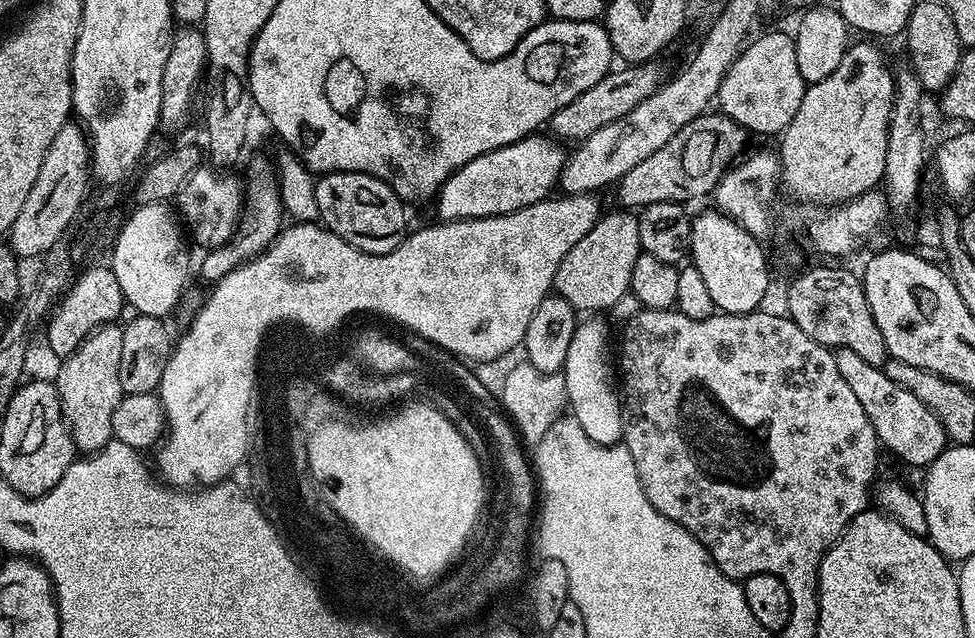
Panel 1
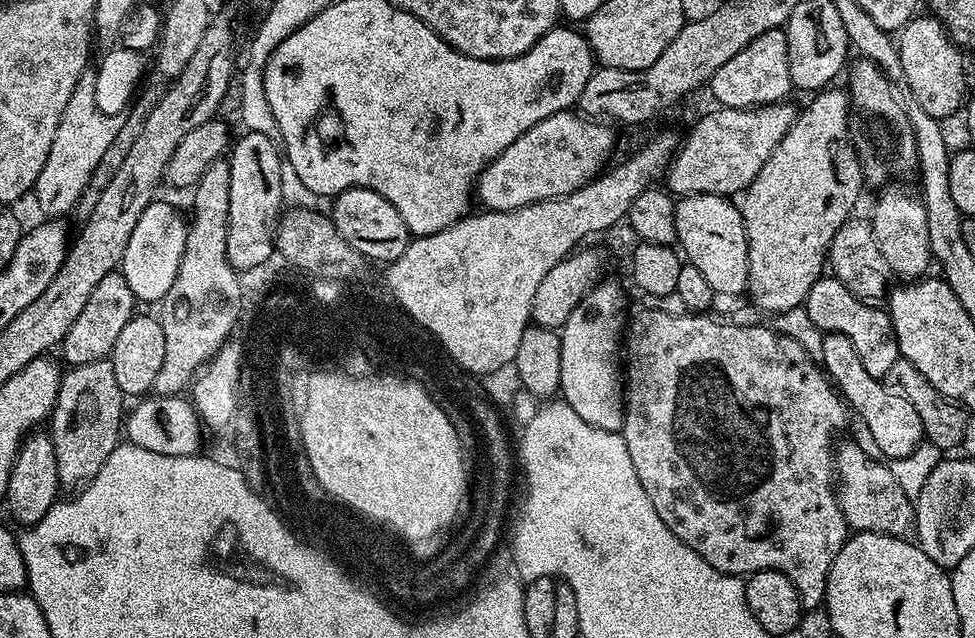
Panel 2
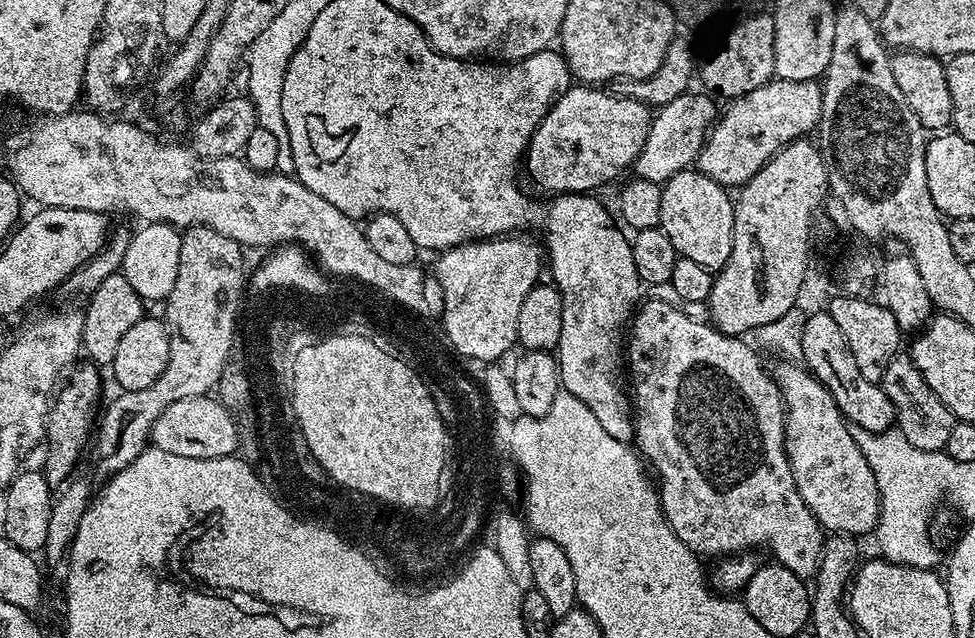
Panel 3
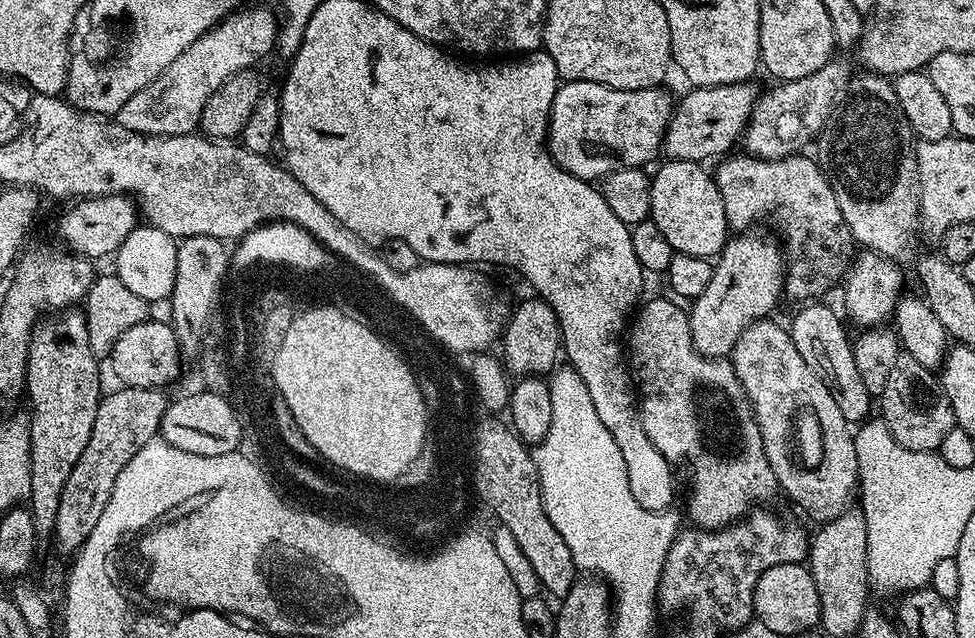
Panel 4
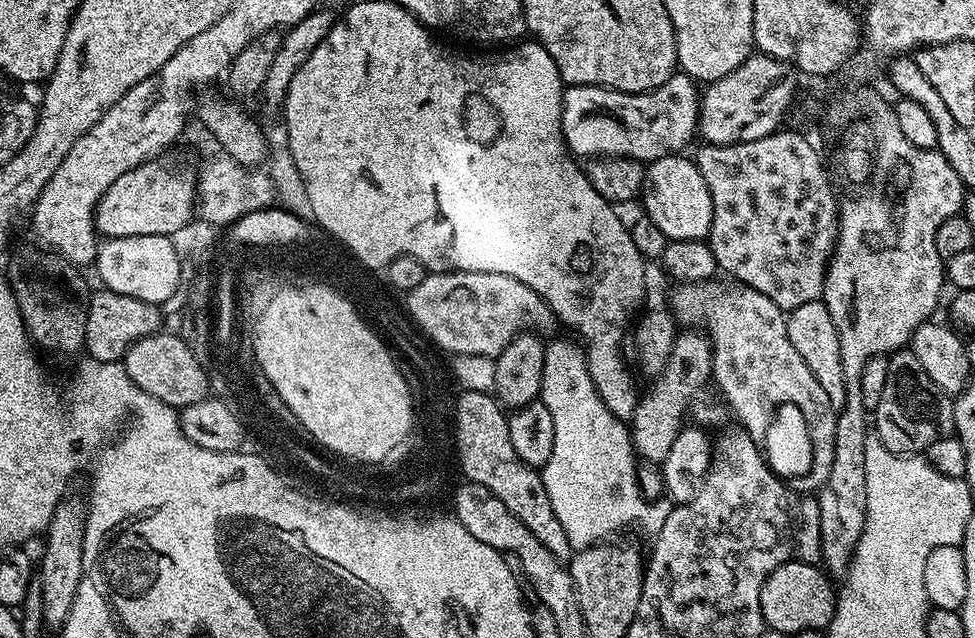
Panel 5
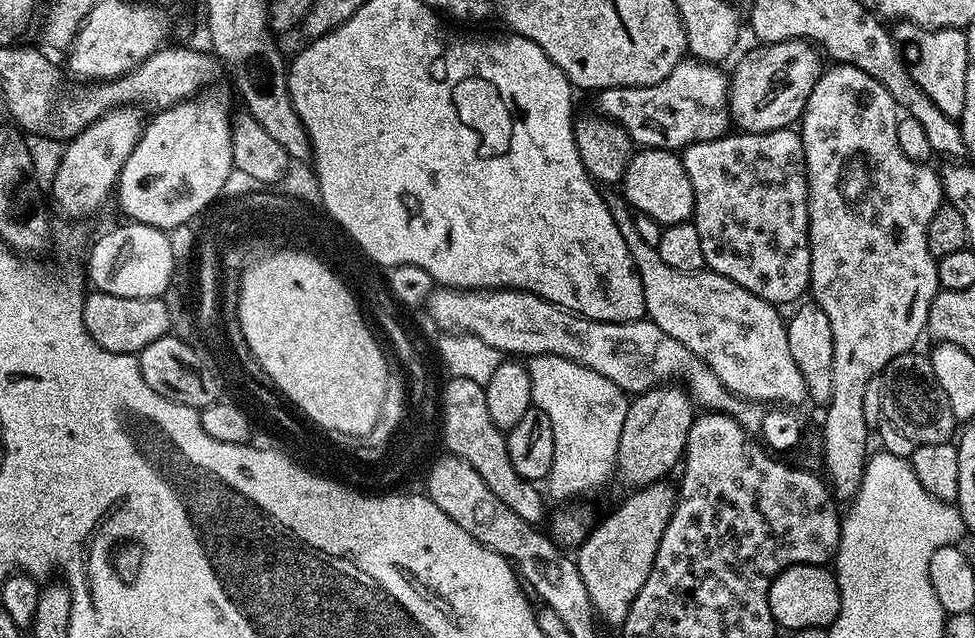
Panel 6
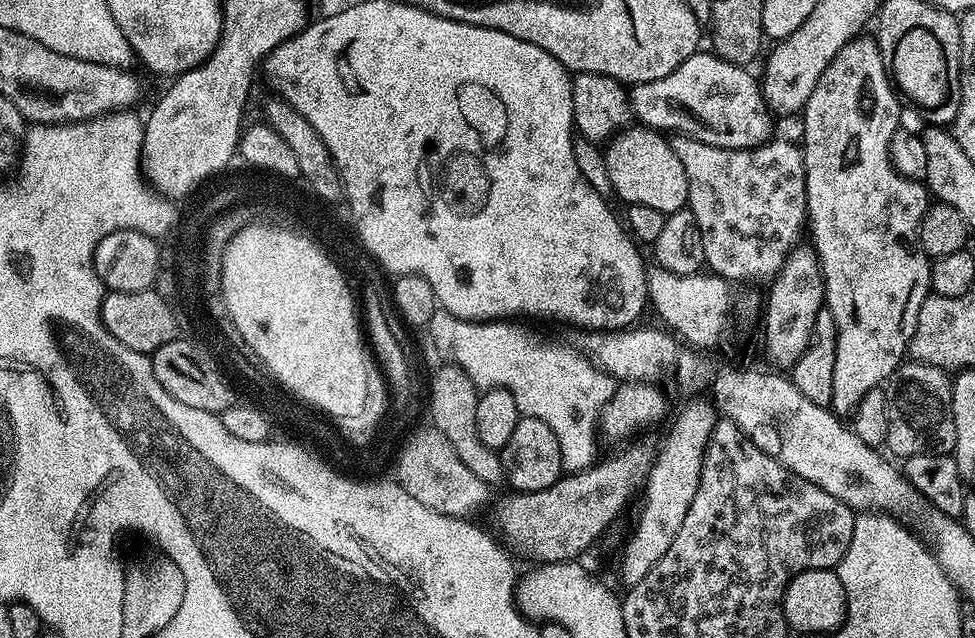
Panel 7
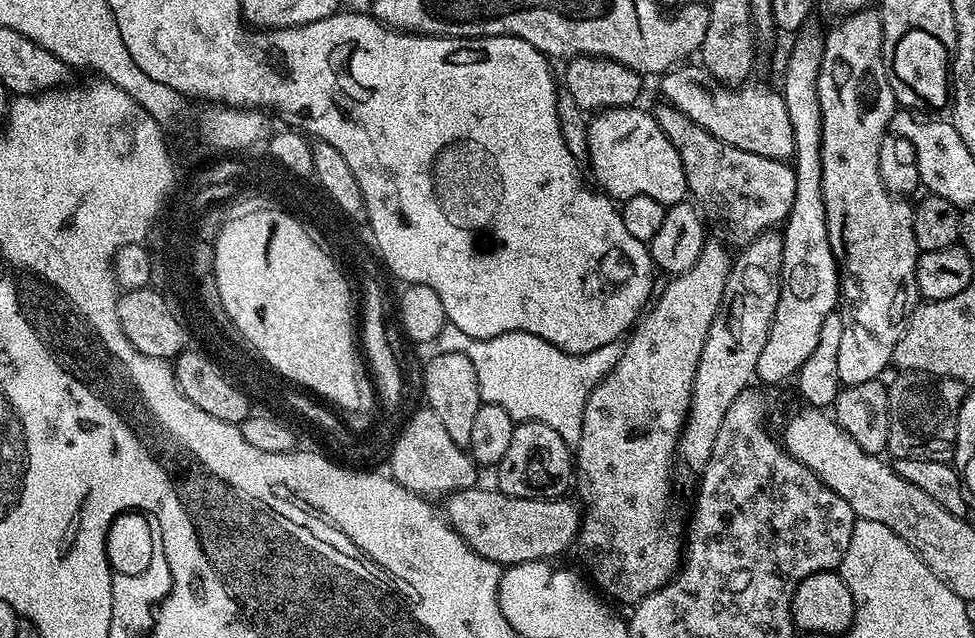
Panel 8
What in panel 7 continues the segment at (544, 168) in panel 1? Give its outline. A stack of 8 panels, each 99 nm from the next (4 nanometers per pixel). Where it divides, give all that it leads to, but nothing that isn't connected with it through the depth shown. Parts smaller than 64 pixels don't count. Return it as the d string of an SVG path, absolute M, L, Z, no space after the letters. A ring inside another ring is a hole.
M698 50L686 62L682 62L666 78L658 78L654 82L642 82L631 85L630 99L632 101L633 117L643 127L652 128L661 134L683 134L693 136L695 140L706 142L719 148L756 148L759 144L767 144L773 139L773 113L764 101L764 90L759 79L748 73L747 67L732 64L717 56L715 51Z

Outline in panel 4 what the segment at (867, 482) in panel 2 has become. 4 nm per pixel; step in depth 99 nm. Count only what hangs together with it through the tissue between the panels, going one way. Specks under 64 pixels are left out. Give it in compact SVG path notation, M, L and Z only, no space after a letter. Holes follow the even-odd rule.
M772 318L755 320L743 332L732 347L732 369L752 405L762 434L762 450L766 450L766 462L770 462L770 470L774 470L779 491L783 495L785 492L815 522L832 520L849 507L851 500L848 499L858 492L860 471L858 454L854 454L854 432L848 420L842 418L834 394L822 386L822 378L818 378L818 374L806 366L802 354L798 354L791 331L774 321ZM799 408L809 408L816 415L820 440L824 443L820 465L813 472L803 472L792 453L792 419Z

